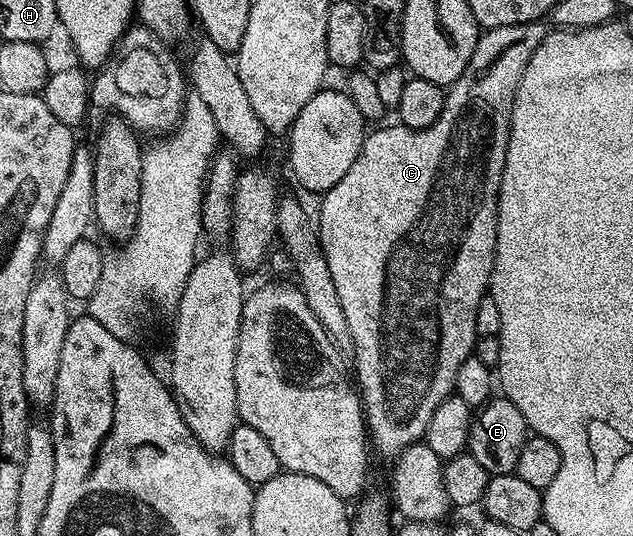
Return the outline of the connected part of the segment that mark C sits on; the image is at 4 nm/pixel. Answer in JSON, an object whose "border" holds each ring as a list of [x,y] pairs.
{"border":[[[547,23],[519,24],[518,26],[498,26],[481,31],[478,46],[474,46],[474,54],[470,54],[470,62],[466,70],[453,82],[444,93],[442,114],[438,114],[438,122],[434,126],[426,126],[422,130],[405,128],[403,124],[393,123],[393,128],[380,128],[377,132],[369,131],[364,137],[364,145],[354,158],[354,166],[346,170],[342,182],[338,182],[328,192],[323,193],[320,204],[320,220],[318,216],[318,235],[320,245],[326,258],[326,266],[330,266],[330,278],[334,278],[334,286],[338,290],[338,298],[342,302],[342,311],[346,314],[346,323],[350,325],[350,338],[354,338],[352,356],[356,360],[354,378],[358,383],[358,391],[366,417],[366,428],[371,443],[384,456],[395,458],[412,444],[423,441],[426,426],[430,426],[430,417],[434,410],[447,396],[453,395],[458,378],[458,366],[473,355],[478,339],[474,317],[478,314],[478,302],[488,292],[488,283],[492,277],[494,254],[496,253],[496,215],[498,214],[498,194],[502,182],[502,170],[506,162],[506,150],[512,125],[512,107],[518,94],[518,86],[526,74],[526,66],[530,58],[534,58],[534,50],[543,42],[550,28]]]}

